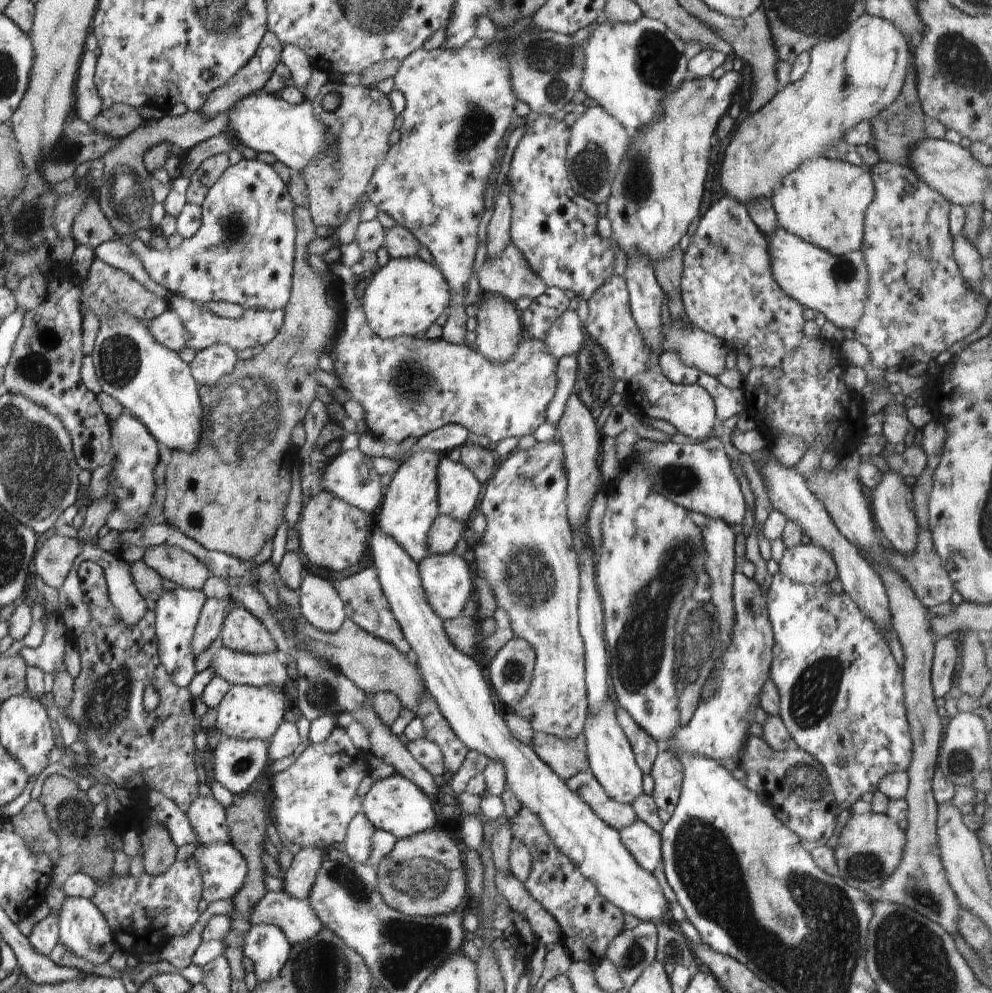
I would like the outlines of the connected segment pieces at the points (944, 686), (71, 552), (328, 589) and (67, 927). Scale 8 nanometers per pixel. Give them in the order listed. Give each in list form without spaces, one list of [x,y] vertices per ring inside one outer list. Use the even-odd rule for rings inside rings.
[[[951,636],[938,637],[934,643],[931,683],[936,698],[943,697],[952,688],[958,652]]]
[[[53,535],[48,538],[34,557],[34,570],[42,582],[60,588],[70,572],[74,559],[82,552],[83,546],[90,543],[78,538]]]
[[[306,575],[298,590],[299,612],[318,630],[336,632],[345,621],[345,608],[328,579]]]
[[[66,897],[58,910],[59,916],[59,942],[90,964],[104,964],[111,954],[118,948],[112,928],[108,924],[100,908],[86,897]]]

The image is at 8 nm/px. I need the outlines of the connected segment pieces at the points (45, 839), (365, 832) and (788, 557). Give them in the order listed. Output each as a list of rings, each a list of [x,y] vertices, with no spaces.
[[[31,799],[10,820],[12,820],[16,832],[32,848],[32,852],[36,855],[46,853],[55,864],[59,857],[59,840],[49,826],[40,801]]]
[[[363,812],[356,813],[354,818],[351,818],[343,845],[345,853],[356,864],[361,865],[367,862],[372,846],[371,838],[375,829]]]
[[[816,544],[786,547],[779,561],[779,571],[794,582],[830,584],[837,578],[837,566],[832,555]]]

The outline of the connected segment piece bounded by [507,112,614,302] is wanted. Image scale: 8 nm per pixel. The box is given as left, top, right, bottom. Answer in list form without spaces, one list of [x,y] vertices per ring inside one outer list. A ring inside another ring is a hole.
[[[531,112],[525,116],[526,130],[524,135],[518,142],[512,157],[509,172],[507,175],[508,184],[511,186],[509,197],[511,202],[511,227],[509,235],[511,243],[514,244],[520,252],[524,255],[524,259],[530,268],[544,281],[547,287],[558,287],[559,289],[572,290],[575,296],[581,298],[587,302],[587,300],[593,296],[593,294],[603,285],[603,282],[613,275],[613,262],[614,252],[612,251],[612,238],[602,239],[598,235],[596,230],[597,220],[600,215],[597,212],[597,204],[590,202],[584,195],[574,192],[574,189],[570,186],[569,179],[567,178],[567,166],[565,164],[565,158],[567,155],[567,146],[569,141],[569,128],[565,126],[562,121],[553,120],[550,115],[536,114]]]

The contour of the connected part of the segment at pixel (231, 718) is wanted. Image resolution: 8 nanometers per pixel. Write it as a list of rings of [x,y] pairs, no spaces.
[[[231,685],[215,709],[215,726],[222,736],[235,739],[260,739],[268,742],[282,721],[288,718],[287,696],[278,687]]]

